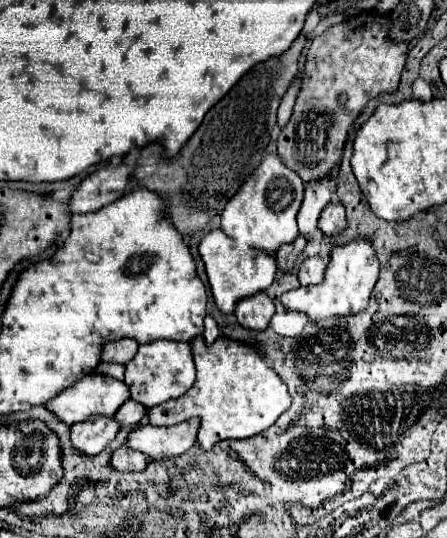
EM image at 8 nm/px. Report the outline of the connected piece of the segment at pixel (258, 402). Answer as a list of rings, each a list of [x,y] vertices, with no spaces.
[[[196,337],[196,341],[190,341],[190,345],[196,363],[196,383],[182,397],[148,409],[150,425],[168,427],[198,417],[200,431],[196,445],[210,451],[218,441],[246,439],[262,433],[290,407],[292,399],[286,383],[274,369],[266,365],[262,355],[254,353],[254,349],[248,345],[230,341],[226,337],[220,337],[210,347],[202,341],[202,337]]]

